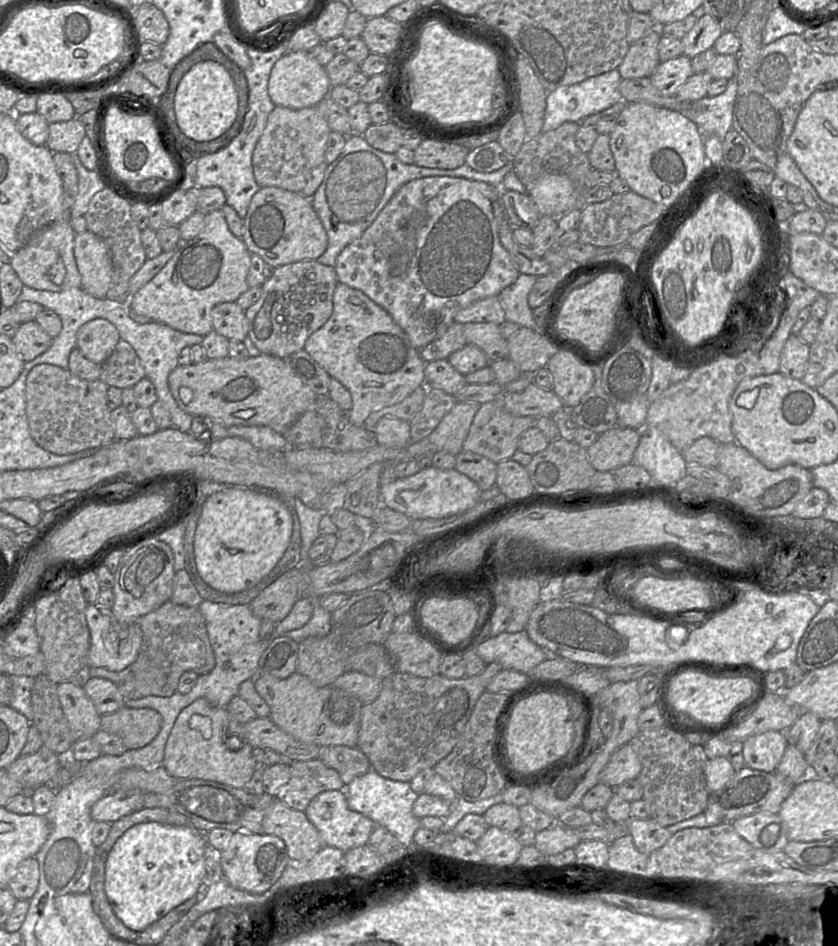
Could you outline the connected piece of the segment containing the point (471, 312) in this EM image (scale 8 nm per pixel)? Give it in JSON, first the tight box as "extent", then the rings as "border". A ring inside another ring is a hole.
{"extent":[454,297,505,325],"border":[[[497,297],[480,299],[454,315],[454,322],[494,323],[500,325],[505,321],[505,314]]]}

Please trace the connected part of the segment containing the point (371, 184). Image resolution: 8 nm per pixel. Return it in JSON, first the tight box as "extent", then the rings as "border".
{"extent":[311,133,526,267],"border":[[[352,133],[347,136],[342,152],[327,165],[323,180],[311,198],[312,206],[328,238],[325,252],[316,260],[334,267],[340,252],[372,224],[402,185],[414,179],[442,176],[482,181],[502,190],[526,193],[526,187],[513,170],[513,160],[508,160],[503,167],[491,173],[477,172],[465,163],[455,169],[424,168],[415,164],[404,164],[394,153],[385,153],[371,147],[363,135]]]}

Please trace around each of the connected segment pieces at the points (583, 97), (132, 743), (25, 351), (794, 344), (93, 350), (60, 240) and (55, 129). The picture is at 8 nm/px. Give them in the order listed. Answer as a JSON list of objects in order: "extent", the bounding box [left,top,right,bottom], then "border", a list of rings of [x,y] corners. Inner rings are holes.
[{"extent":[541,69,623,133],"border":[[[617,69],[588,78],[580,83],[558,87],[547,94],[541,133],[558,128],[564,122],[580,122],[588,115],[599,113],[623,100],[619,92],[622,78]]]},{"extent":[100,706,162,749],"border":[[[122,706],[110,714],[101,715],[100,729],[119,736],[127,749],[148,744],[159,732],[162,717],[155,709]]]},{"extent":[11,321,53,362],"border":[[[30,321],[21,323],[11,340],[21,358],[28,362],[47,351],[53,338],[36,321]]]},{"extent":[779,334,809,380],"border":[[[790,334],[780,354],[779,371],[792,379],[801,380],[807,369],[809,345],[797,334]]]},{"extent":[77,318,120,364],"border":[[[102,318],[93,319],[77,332],[77,346],[85,358],[103,364],[113,353],[120,335],[110,321]]]},{"extent":[10,221,81,292],"border":[[[55,221],[37,230],[22,248],[12,254],[10,261],[23,285],[52,292],[81,288],[81,275],[74,256],[75,236],[69,221]]]},{"extent":[46,118,86,153],"border":[[[79,118],[51,123],[46,146],[52,152],[77,153],[84,137],[86,137],[85,126]]]}]

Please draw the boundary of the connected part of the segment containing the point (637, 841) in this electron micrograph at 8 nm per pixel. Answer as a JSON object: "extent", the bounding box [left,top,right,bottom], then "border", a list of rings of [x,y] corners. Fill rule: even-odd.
{"extent":[627,817,671,854],"border":[[[650,817],[647,819],[630,818],[627,831],[631,834],[636,848],[645,854],[659,850],[671,837],[667,826],[662,826]]]}

